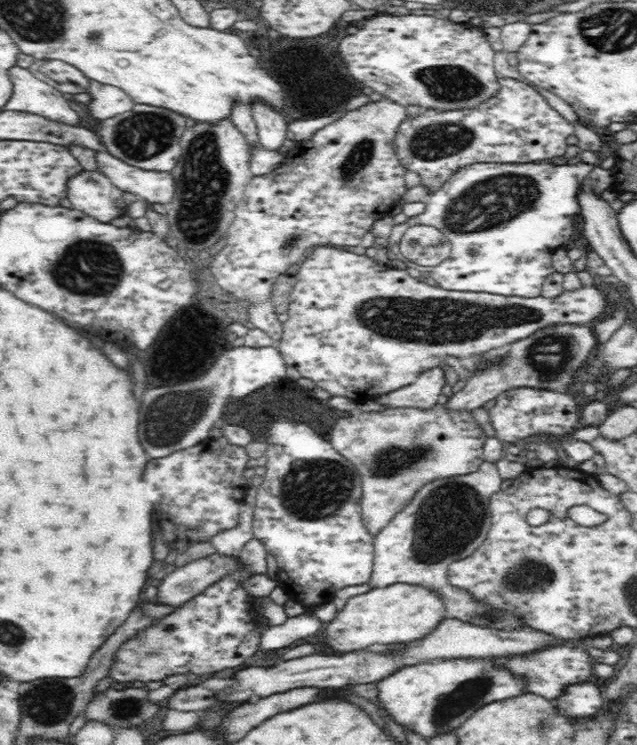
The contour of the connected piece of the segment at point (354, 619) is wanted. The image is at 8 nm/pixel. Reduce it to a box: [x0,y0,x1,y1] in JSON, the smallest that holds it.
[324,583,446,653]

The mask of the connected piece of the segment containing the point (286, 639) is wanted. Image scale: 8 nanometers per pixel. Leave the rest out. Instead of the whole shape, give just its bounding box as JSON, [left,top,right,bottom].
[259,614,323,650]

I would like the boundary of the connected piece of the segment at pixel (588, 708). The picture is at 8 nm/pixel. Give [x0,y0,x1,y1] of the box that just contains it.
[554,681,604,721]

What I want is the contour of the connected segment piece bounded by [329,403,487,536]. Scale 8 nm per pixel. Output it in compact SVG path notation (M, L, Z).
M439 403L427 409L388 407L381 411L355 412L348 418L340 418L329 434L331 445L352 462L362 478L361 517L374 536L410 504L424 485L442 478L475 473L485 461L483 446L487 436L474 416L469 410L456 410Z

